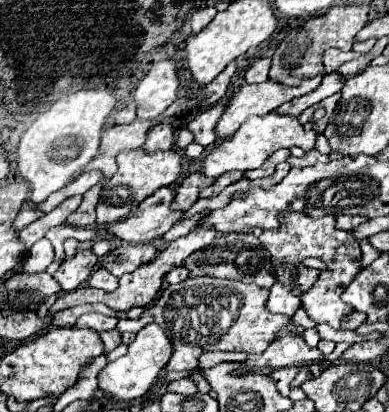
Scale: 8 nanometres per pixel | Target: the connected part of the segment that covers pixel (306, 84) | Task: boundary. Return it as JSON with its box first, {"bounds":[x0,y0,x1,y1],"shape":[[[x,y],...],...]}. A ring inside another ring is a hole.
{"bounds":[215,77,321,139],"shape":[[[321,77],[303,81],[299,87],[283,87],[279,83],[259,83],[259,85],[241,85],[231,97],[227,107],[223,109],[223,115],[215,127],[217,139],[231,137],[249,117],[253,115],[265,115],[269,111],[275,111],[285,101],[305,95],[307,91],[313,91],[319,85]]]}

